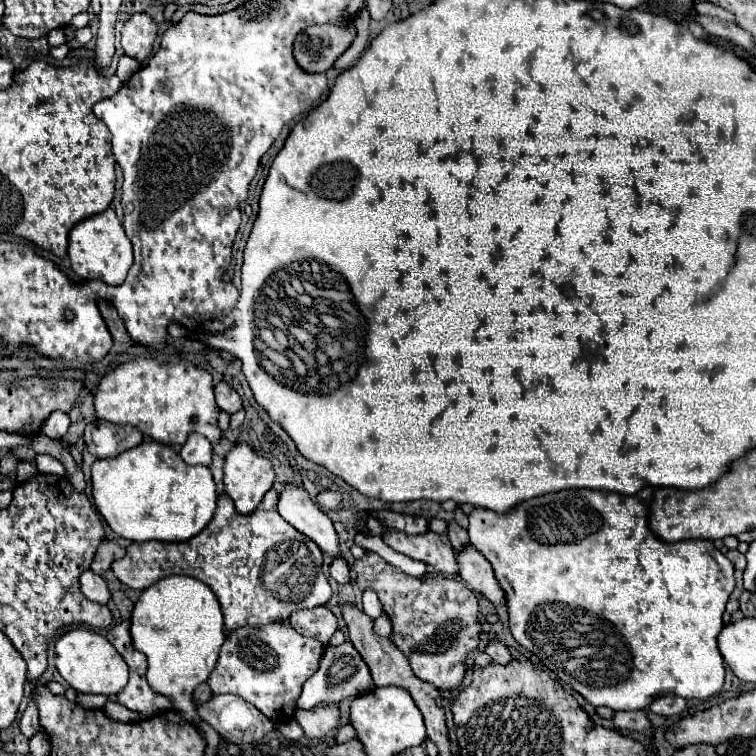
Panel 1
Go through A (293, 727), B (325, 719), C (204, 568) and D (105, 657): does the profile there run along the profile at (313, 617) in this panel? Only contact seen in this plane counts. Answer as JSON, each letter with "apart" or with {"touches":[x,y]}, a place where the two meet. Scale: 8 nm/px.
{"A":"apart","B":"apart","C":{"touches":[303,609]},"D":"apart"}

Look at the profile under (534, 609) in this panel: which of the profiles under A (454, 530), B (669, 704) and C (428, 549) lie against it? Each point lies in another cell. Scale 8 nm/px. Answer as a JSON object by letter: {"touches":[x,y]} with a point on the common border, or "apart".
{"A":{"touches":[468,536]},"B":{"touches":[668,694]},"C":"apart"}

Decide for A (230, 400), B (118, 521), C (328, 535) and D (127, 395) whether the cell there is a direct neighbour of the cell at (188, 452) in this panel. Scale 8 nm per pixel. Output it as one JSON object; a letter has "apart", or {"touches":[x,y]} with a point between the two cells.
{"A":"apart","B":{"touches":[186,462]},"C":"apart","D":{"touches":[201,434]}}

